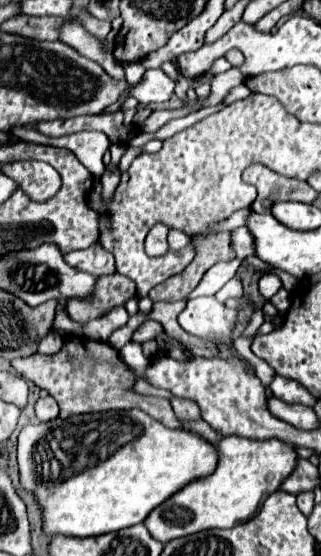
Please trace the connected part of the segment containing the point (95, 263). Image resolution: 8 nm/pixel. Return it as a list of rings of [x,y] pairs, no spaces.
[[[92,246],[84,252],[70,252],[68,256],[64,256],[64,262],[70,264],[72,268],[86,270],[86,272],[92,272],[96,276],[106,276],[106,274],[116,272],[114,256],[100,246]]]

